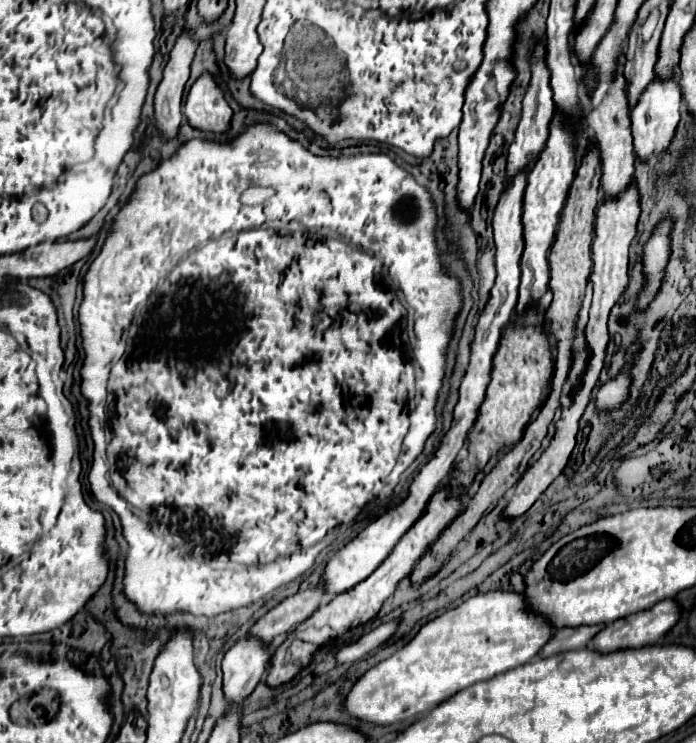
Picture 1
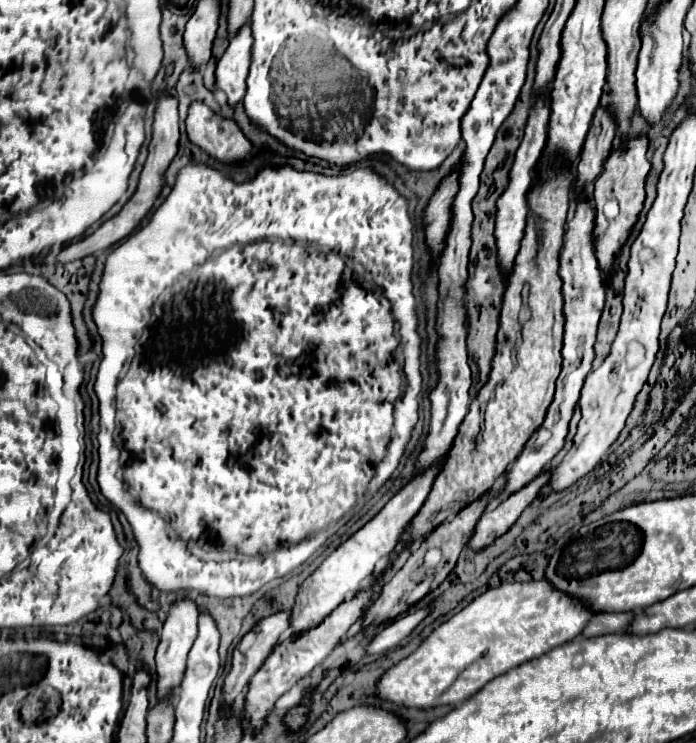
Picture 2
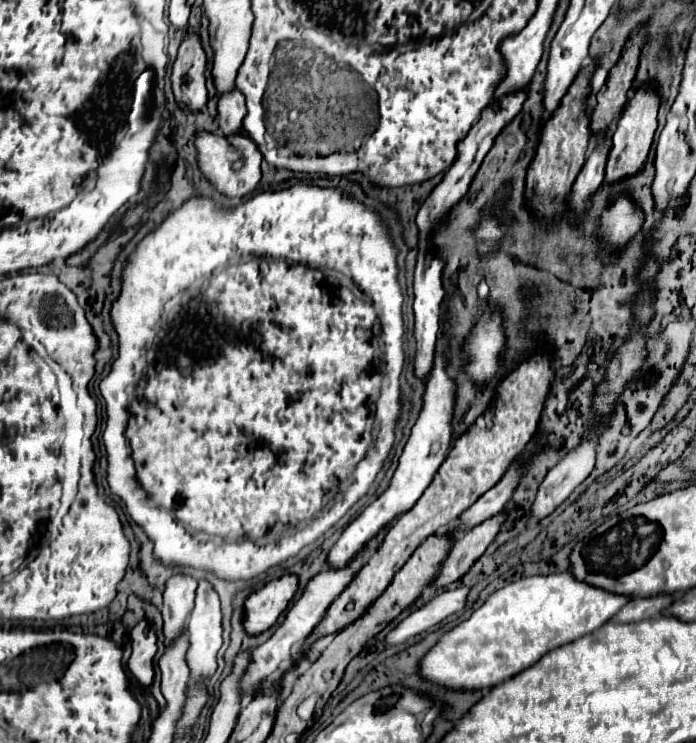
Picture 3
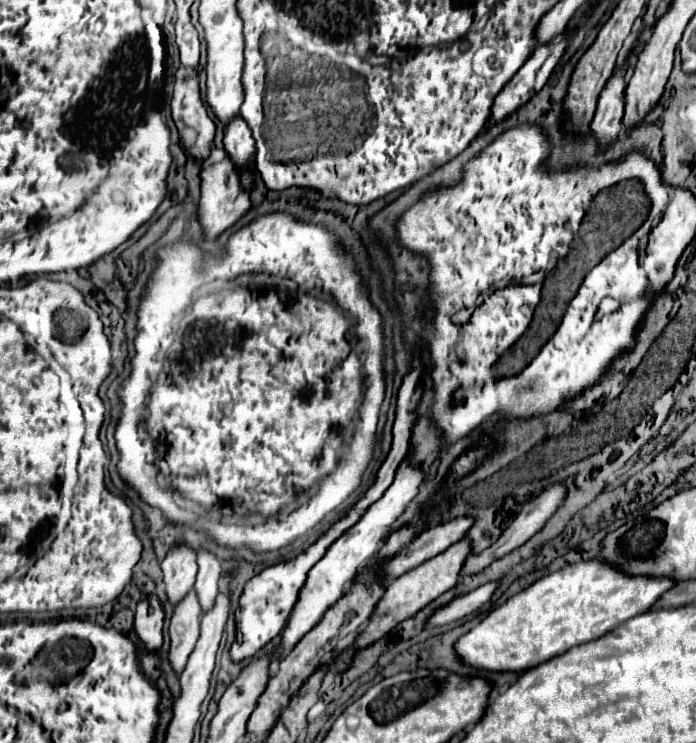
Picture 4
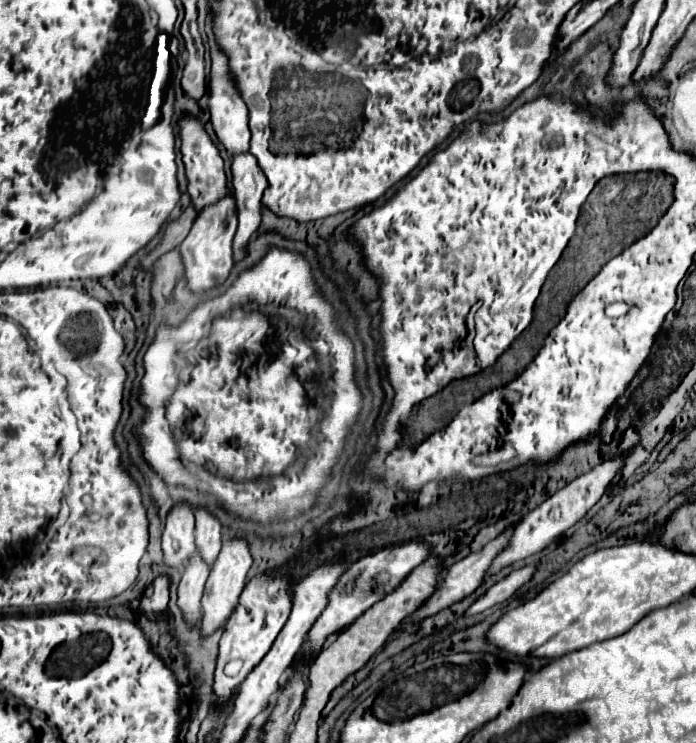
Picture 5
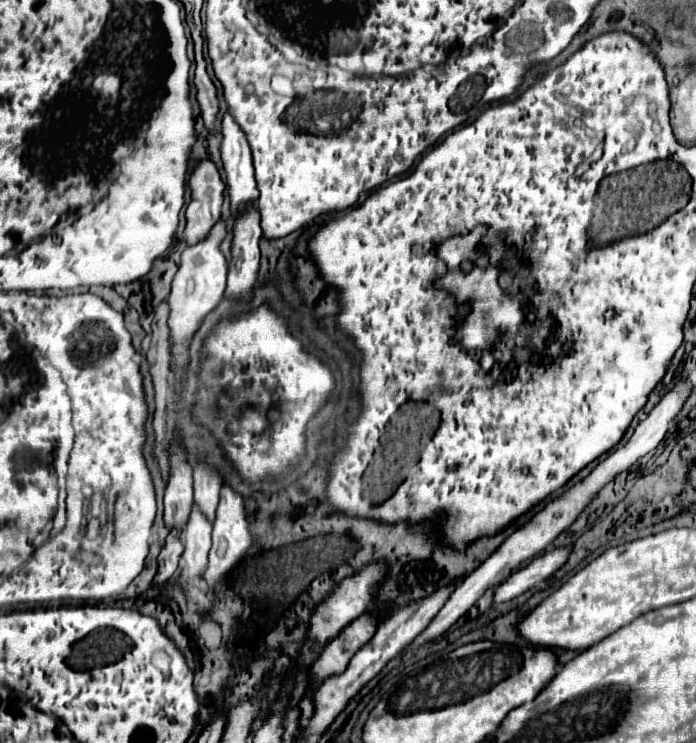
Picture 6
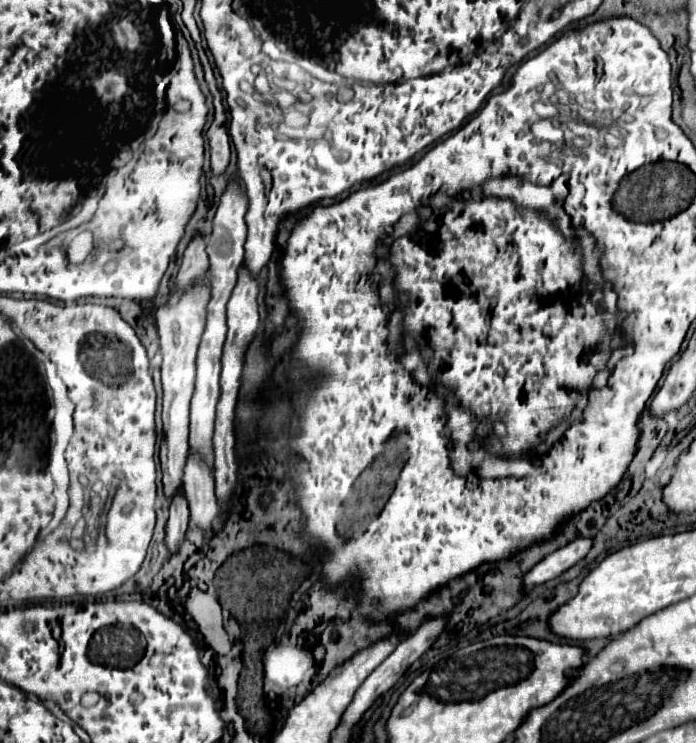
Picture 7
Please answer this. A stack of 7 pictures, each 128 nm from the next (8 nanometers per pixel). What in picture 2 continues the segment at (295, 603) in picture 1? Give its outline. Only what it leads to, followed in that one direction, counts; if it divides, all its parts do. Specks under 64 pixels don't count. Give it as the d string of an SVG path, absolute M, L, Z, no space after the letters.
M278 612L274 616L264 618L258 622L234 648L232 656L232 668L228 676L224 678L220 704L224 702L224 696L240 696L244 686L250 682L254 672L260 670L260 664L268 658L272 648L286 636L290 624L288 612Z

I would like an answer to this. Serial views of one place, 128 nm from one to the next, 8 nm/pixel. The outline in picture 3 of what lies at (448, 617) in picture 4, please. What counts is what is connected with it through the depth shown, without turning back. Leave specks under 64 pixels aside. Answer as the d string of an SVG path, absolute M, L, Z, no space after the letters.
M462 586L462 588L448 590L448 592L442 592L442 594L434 596L420 610L412 612L408 618L404 618L404 622L400 622L386 636L386 642L388 644L402 644L404 640L408 640L412 636L418 636L418 634L426 632L428 628L440 624L444 618L464 610L464 606L468 602L468 594L470 594L470 588Z

